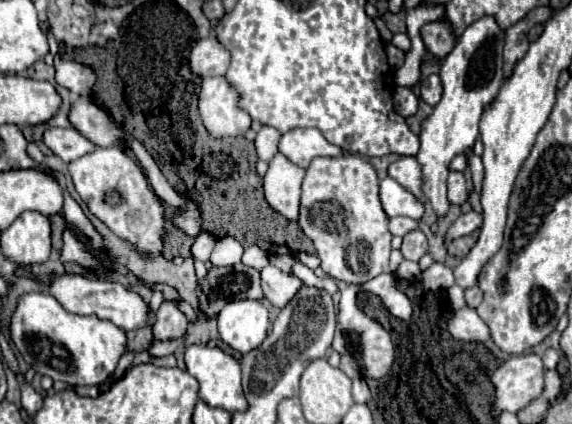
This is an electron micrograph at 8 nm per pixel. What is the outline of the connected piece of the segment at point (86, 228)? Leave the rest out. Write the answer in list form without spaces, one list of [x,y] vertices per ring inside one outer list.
[[[65,192],[65,206],[63,206],[63,212],[65,212],[65,220],[67,220],[67,224],[79,228],[85,236],[91,238],[93,248],[97,248],[97,250],[103,248],[103,240],[101,240],[101,236],[95,232],[93,224],[87,220],[87,216],[85,216],[83,210],[79,208],[79,204],[77,204],[67,192]]]

